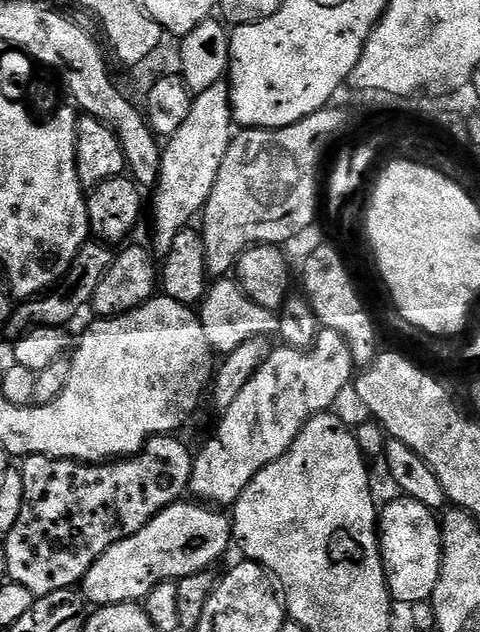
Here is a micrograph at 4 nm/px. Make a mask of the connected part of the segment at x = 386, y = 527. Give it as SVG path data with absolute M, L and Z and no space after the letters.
M402 495L381 508L378 517L380 554L392 600L401 606L417 606L431 600L441 569L441 529L435 510Z

